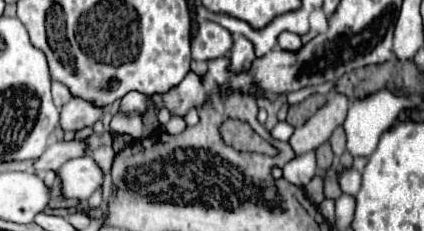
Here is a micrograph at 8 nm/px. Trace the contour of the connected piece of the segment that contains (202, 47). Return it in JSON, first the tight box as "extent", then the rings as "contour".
{"extent":[192,21,234,61],"contour":[[[204,21],[198,29],[198,35],[192,39],[192,59],[210,61],[230,53],[234,41],[228,29],[214,21]]]}

